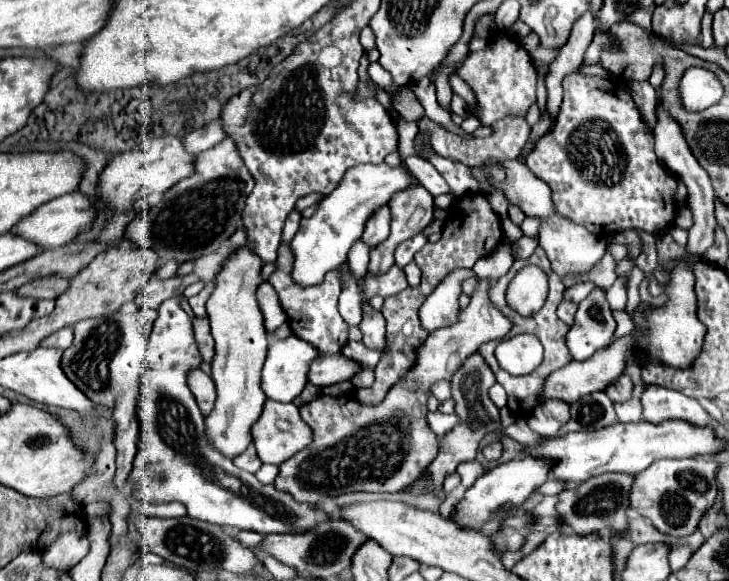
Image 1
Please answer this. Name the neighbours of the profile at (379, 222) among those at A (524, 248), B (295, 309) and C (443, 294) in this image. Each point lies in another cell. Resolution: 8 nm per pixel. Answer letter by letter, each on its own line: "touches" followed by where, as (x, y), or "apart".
A: apart
B: apart
C: apart

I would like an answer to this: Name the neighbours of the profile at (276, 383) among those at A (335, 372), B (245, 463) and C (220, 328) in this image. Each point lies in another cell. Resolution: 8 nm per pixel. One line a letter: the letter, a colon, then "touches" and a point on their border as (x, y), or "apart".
A: touches (309, 369)
B: apart
C: touches (260, 375)

